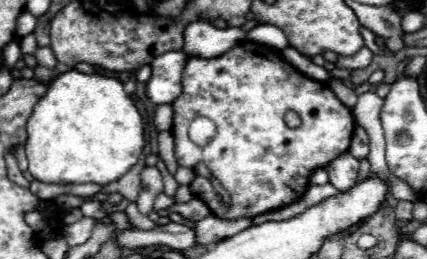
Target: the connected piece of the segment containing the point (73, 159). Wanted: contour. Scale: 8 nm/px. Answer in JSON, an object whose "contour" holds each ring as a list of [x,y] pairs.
{"contour":[[[78,70],[56,76],[48,92],[34,106],[26,124],[28,172],[46,184],[108,184],[128,172],[142,154],[142,116],[116,78],[82,74]]]}

